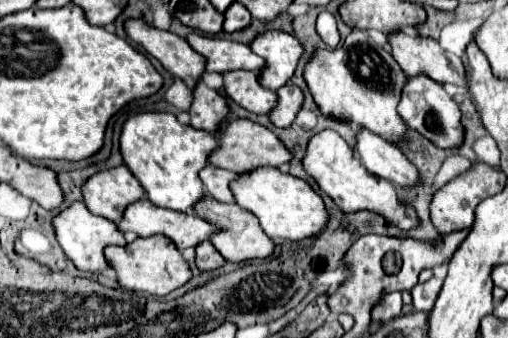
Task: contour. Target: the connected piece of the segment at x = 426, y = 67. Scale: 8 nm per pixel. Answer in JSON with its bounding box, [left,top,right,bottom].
[389,33,465,87]

